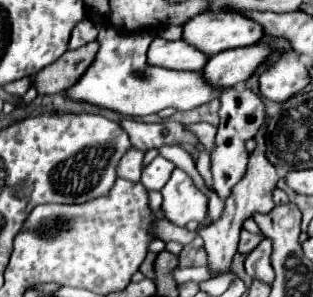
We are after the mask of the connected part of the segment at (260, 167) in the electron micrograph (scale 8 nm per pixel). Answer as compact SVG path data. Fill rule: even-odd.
M262 124L260 132L256 134L256 148L254 152L250 154L248 158L248 168L246 168L246 176L242 176L242 180L232 188L228 200L226 200L226 210L224 210L224 216L222 220L210 224L208 228L204 228L200 232L200 236L204 238L204 246L206 246L206 252L208 252L208 264L210 268L218 270L218 272L226 272L230 270L230 262L232 262L232 256L238 248L238 234L242 230L242 222L252 216L254 212L270 212L274 208L274 202L272 202L272 190L276 186L276 182L280 180L276 168L268 162L266 158L266 146L264 146L264 134L266 134L266 124Z

